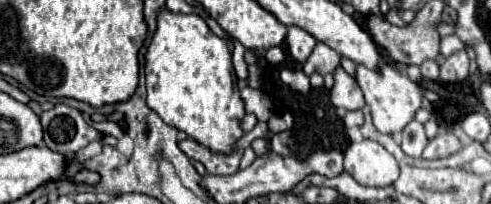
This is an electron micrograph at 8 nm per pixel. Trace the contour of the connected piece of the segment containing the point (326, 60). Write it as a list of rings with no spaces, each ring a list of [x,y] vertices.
[[[317,43],[315,49],[311,51],[309,59],[305,61],[303,65],[303,73],[305,75],[311,75],[311,73],[321,73],[321,75],[327,75],[327,73],[333,73],[335,67],[339,65],[339,59],[341,55],[337,51],[333,51],[331,47],[327,47],[325,43]]]

